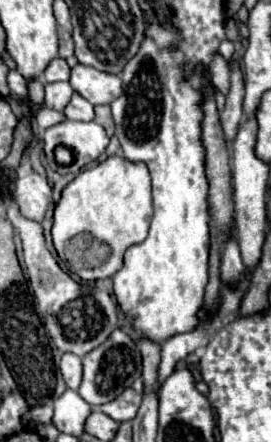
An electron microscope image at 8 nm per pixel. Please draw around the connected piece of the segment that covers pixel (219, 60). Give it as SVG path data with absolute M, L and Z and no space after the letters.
M217 52L209 64L209 74L211 74L211 84L227 94L229 92L229 68L227 68L227 60Z

